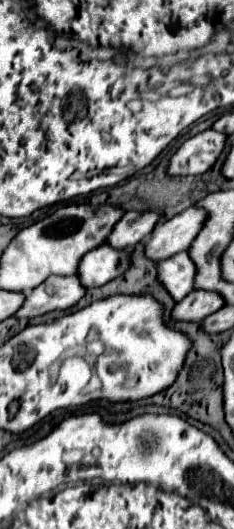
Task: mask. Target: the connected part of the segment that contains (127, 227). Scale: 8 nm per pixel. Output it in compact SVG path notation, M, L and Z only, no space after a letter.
M131 210L121 218L121 222L115 224L113 232L107 238L107 244L115 248L133 248L135 244L139 244L145 236L153 232L153 228L161 222L161 218L163 214L159 212Z

